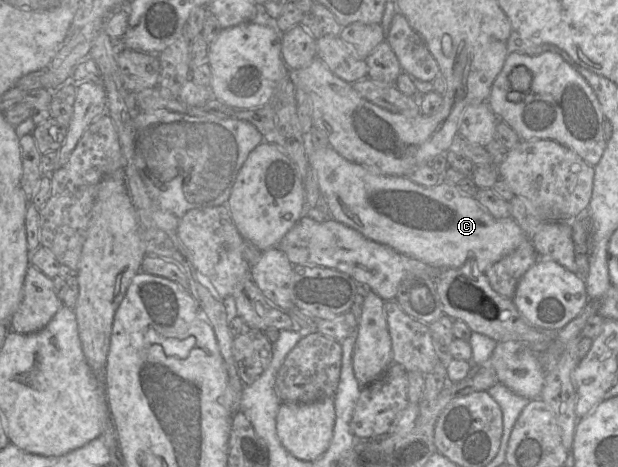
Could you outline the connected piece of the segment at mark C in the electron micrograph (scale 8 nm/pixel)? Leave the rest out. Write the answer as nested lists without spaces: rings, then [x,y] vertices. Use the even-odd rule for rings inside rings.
[[[330,146],[315,148],[307,159],[317,173],[320,192],[328,203],[331,218],[359,231],[369,240],[435,268],[459,268],[467,261],[474,261],[485,273],[491,265],[513,252],[526,237],[513,217],[493,217],[474,197],[462,194],[456,185],[440,182],[433,187],[424,187],[406,176],[386,175],[378,169],[350,162]]]

